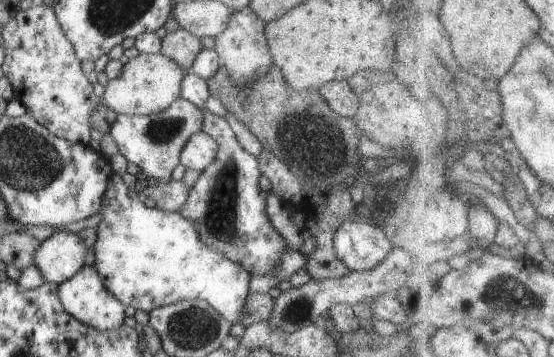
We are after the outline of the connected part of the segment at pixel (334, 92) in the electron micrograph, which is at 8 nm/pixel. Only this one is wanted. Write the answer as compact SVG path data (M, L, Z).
M334 80L325 83L318 89L333 112L342 117L354 119L356 111L358 111L359 99L348 81Z

